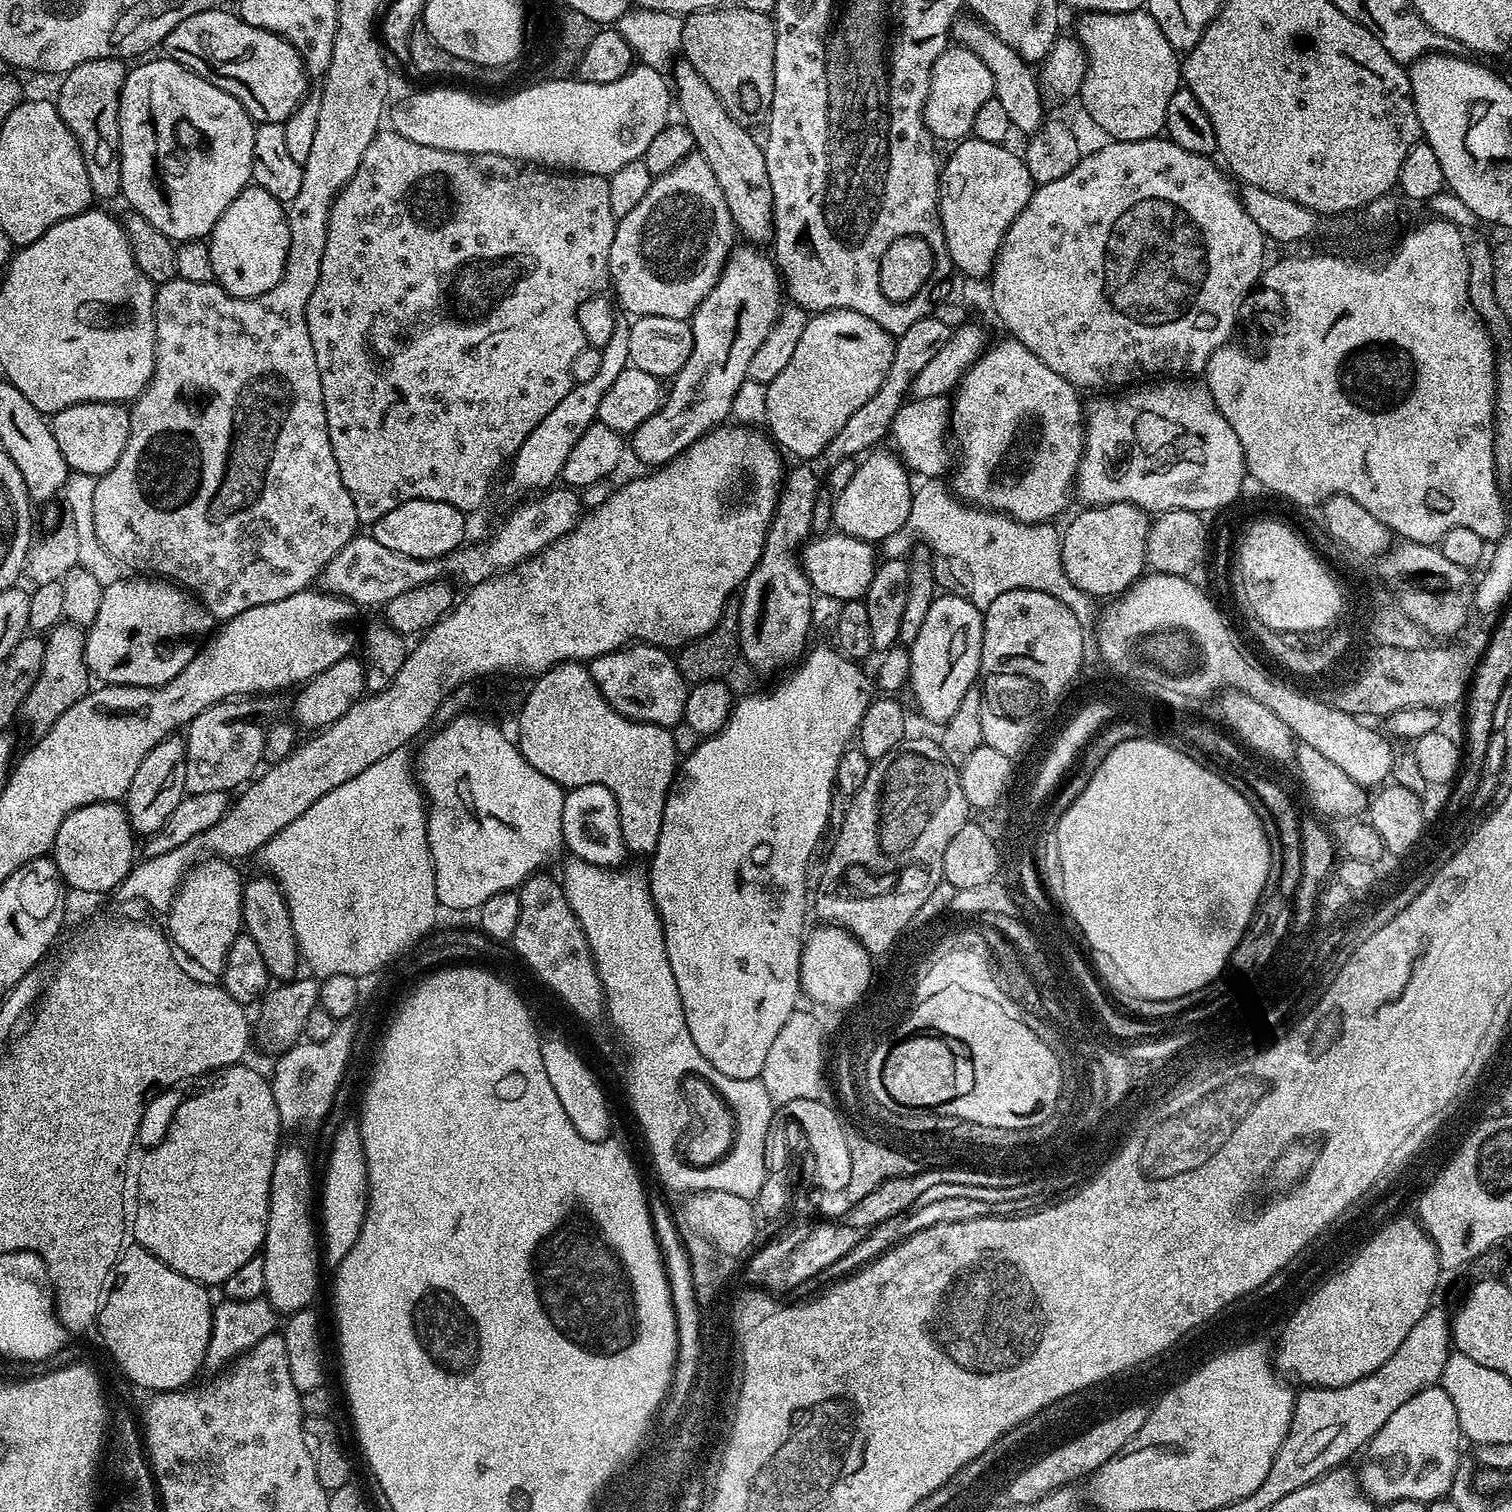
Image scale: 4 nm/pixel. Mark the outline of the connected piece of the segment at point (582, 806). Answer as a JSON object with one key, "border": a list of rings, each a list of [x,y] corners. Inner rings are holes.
{"border":[[[590,783],[587,786],[571,788],[565,793],[560,815],[560,829],[563,832],[565,849],[575,859],[590,862],[605,870],[621,867],[628,856],[618,818],[617,799],[606,786]]]}

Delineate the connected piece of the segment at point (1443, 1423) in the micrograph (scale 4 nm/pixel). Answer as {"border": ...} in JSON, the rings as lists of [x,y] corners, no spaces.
{"border":[[[1433,1386],[1423,1388],[1410,1402],[1398,1406],[1390,1418],[1374,1434],[1374,1438],[1363,1449],[1364,1461],[1358,1467],[1358,1483],[1361,1492],[1373,1502],[1391,1502],[1402,1498],[1414,1498],[1425,1502],[1436,1501],[1447,1497],[1452,1491],[1454,1474],[1461,1467],[1460,1444],[1462,1445],[1462,1433],[1458,1422],[1458,1410],[1454,1410],[1454,1402],[1450,1402],[1450,1394],[1446,1394],[1443,1388]]]}

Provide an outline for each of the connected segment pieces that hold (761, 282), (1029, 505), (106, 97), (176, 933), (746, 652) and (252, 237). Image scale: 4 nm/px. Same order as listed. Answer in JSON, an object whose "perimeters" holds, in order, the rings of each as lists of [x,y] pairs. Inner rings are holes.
{"perimeters":[[[[733,247],[728,261],[720,271],[719,282],[706,294],[706,298],[702,298],[702,302],[690,317],[692,349],[690,358],[686,358],[686,366],[682,366],[682,370],[677,372],[671,381],[672,389],[669,392],[667,389],[662,407],[653,416],[646,418],[646,422],[642,422],[642,426],[638,426],[630,434],[631,455],[633,452],[642,463],[652,464],[648,466],[668,463],[688,449],[698,437],[704,436],[717,424],[723,424],[729,419],[735,392],[744,381],[748,380],[750,358],[754,358],[758,346],[762,344],[766,334],[770,334],[774,322],[780,316],[782,280],[778,275],[777,265],[771,255],[763,256],[760,253],[763,251],[759,247],[748,247],[752,248]]],[[[1004,338],[1001,344],[995,344],[993,343],[976,361],[975,366],[961,378],[950,404],[950,436],[954,441],[955,451],[958,453],[958,464],[960,460],[960,469],[957,470],[952,484],[950,483],[950,488],[959,499],[977,508],[987,508],[989,512],[1002,512],[1006,516],[1012,516],[1027,524],[1052,522],[1057,519],[1055,516],[1060,516],[1067,510],[1068,499],[1073,499],[1074,496],[1076,471],[1084,453],[1086,408],[1083,403],[1080,405],[1081,393],[1076,385],[1071,384],[1066,378],[1062,378],[1062,374],[1054,374],[1054,370],[1050,370],[1050,366],[1046,366],[1046,362],[1042,362],[1042,358],[1033,354],[1025,344],[1011,338]]],[[[115,56],[82,62],[74,66],[74,70],[63,73],[60,93],[54,96],[62,122],[66,122],[82,150],[86,178],[90,178],[90,190],[97,201],[112,200],[121,195],[120,91],[127,77],[125,61]]],[[[204,858],[189,871],[180,882],[180,889],[172,899],[172,907],[166,913],[166,932],[173,945],[181,953],[185,952],[204,972],[223,973],[226,954],[234,942],[234,938],[241,935],[243,918],[243,890],[245,881],[240,880],[236,873],[237,865],[223,858]]],[[[825,448],[817,456],[805,459],[796,469],[789,471],[780,490],[780,497],[768,527],[768,536],[764,539],[764,549],[760,561],[742,585],[740,596],[740,612],[738,611],[738,639],[743,659],[748,659],[752,668],[760,672],[776,672],[779,668],[787,669],[795,665],[805,655],[804,643],[808,640],[808,627],[812,624],[812,596],[814,589],[808,581],[808,575],[802,567],[802,545],[813,535],[811,515],[814,514],[815,498],[822,489],[822,475],[838,461],[828,460],[828,451]]],[[[243,188],[238,198],[226,206],[206,243],[215,283],[231,296],[266,294],[282,278],[288,257],[290,230],[285,205],[266,190]]]]}

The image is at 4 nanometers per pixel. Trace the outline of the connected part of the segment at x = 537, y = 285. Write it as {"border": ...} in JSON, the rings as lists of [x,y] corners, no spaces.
{"border":[[[381,130],[366,146],[366,154],[362,154],[362,162],[358,170],[346,182],[346,186],[336,195],[332,209],[328,215],[328,229],[326,230],[326,250],[322,250],[322,270],[318,274],[318,286],[314,286],[314,294],[310,294],[310,302],[306,306],[306,326],[310,330],[310,342],[314,346],[314,358],[318,362],[318,378],[322,378],[322,398],[326,406],[326,426],[330,434],[330,446],[334,450],[334,462],[338,462],[338,474],[342,474],[342,486],[350,490],[350,498],[354,498],[354,510],[357,521],[361,525],[371,526],[382,518],[382,514],[390,514],[390,510],[402,506],[402,502],[411,500],[429,500],[430,502],[446,502],[460,512],[471,514],[488,496],[488,487],[500,468],[500,463],[511,461],[517,450],[526,442],[530,430],[566,398],[571,390],[574,379],[572,367],[574,360],[586,345],[582,326],[578,326],[578,306],[586,302],[586,298],[597,295],[610,284],[608,274],[608,259],[610,246],[614,242],[616,221],[618,217],[614,210],[610,210],[610,186],[603,176],[587,174],[565,174],[560,170],[545,170],[540,166],[529,166],[519,160],[512,160],[508,156],[498,154],[478,154],[477,152],[455,152],[454,150],[438,150],[434,146],[422,146],[422,142],[410,142],[410,138],[402,138],[402,134],[391,130]]]}

